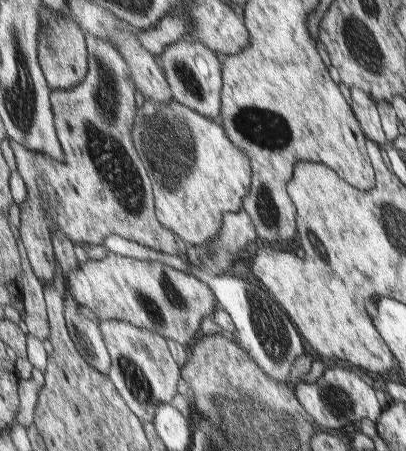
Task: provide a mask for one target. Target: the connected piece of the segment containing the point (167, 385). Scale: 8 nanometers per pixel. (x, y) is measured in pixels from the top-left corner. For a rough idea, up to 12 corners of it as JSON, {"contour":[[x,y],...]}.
{"contour":[[99,327],[108,376],[142,423],[178,395],[181,367],[158,333]]}

